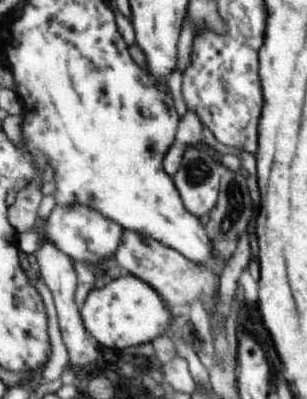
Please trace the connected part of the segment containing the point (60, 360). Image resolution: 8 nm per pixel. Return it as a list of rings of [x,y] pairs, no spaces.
[[[39,276],[34,285],[45,303],[47,321],[49,321],[49,341],[51,341],[51,357],[43,366],[40,375],[44,381],[53,381],[59,378],[62,370],[67,366],[69,353],[59,329],[57,311],[51,291]]]

